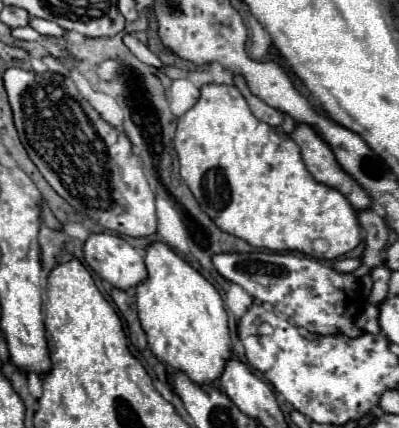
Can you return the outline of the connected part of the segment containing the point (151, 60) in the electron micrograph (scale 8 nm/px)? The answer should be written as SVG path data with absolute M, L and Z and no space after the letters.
M127 34L127 36L123 38L123 42L125 42L125 46L131 48L131 52L133 52L141 62L147 62L147 64L153 66L153 68L161 68L161 66L163 66L163 62L161 62L145 44L141 44L135 36Z

